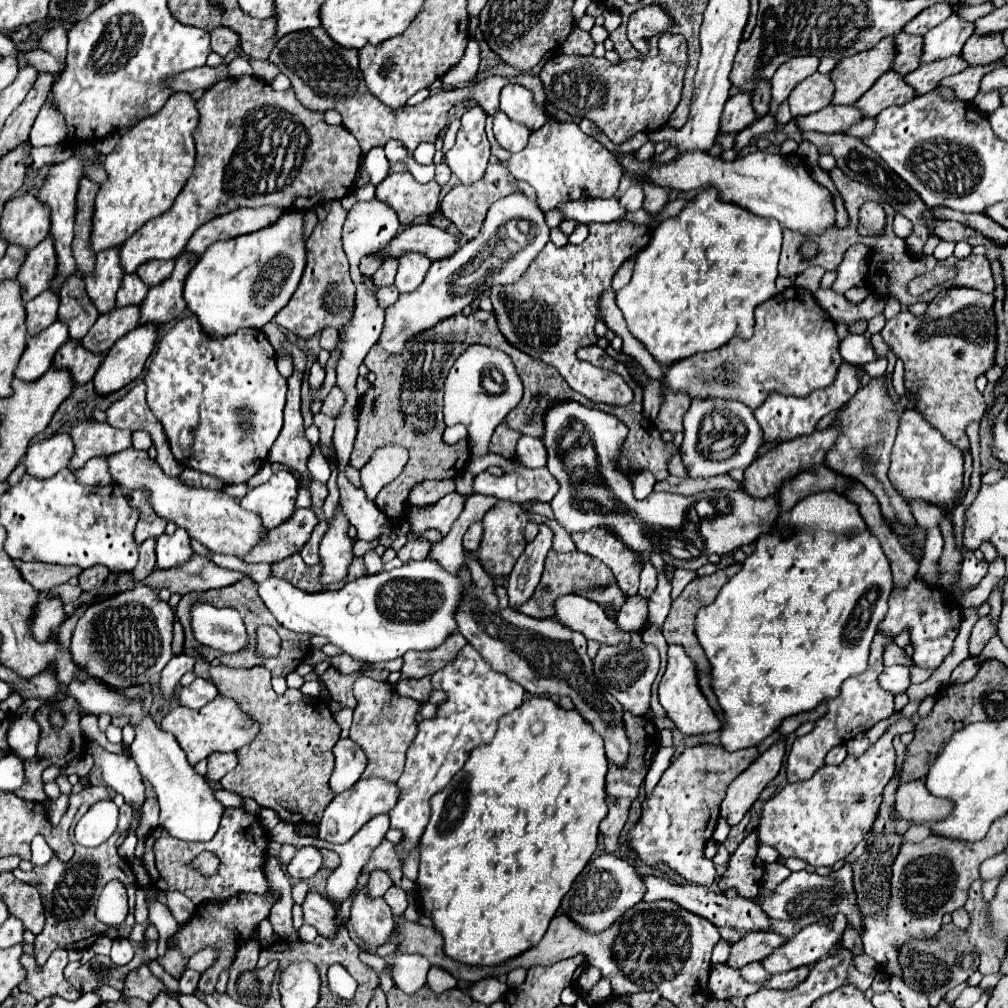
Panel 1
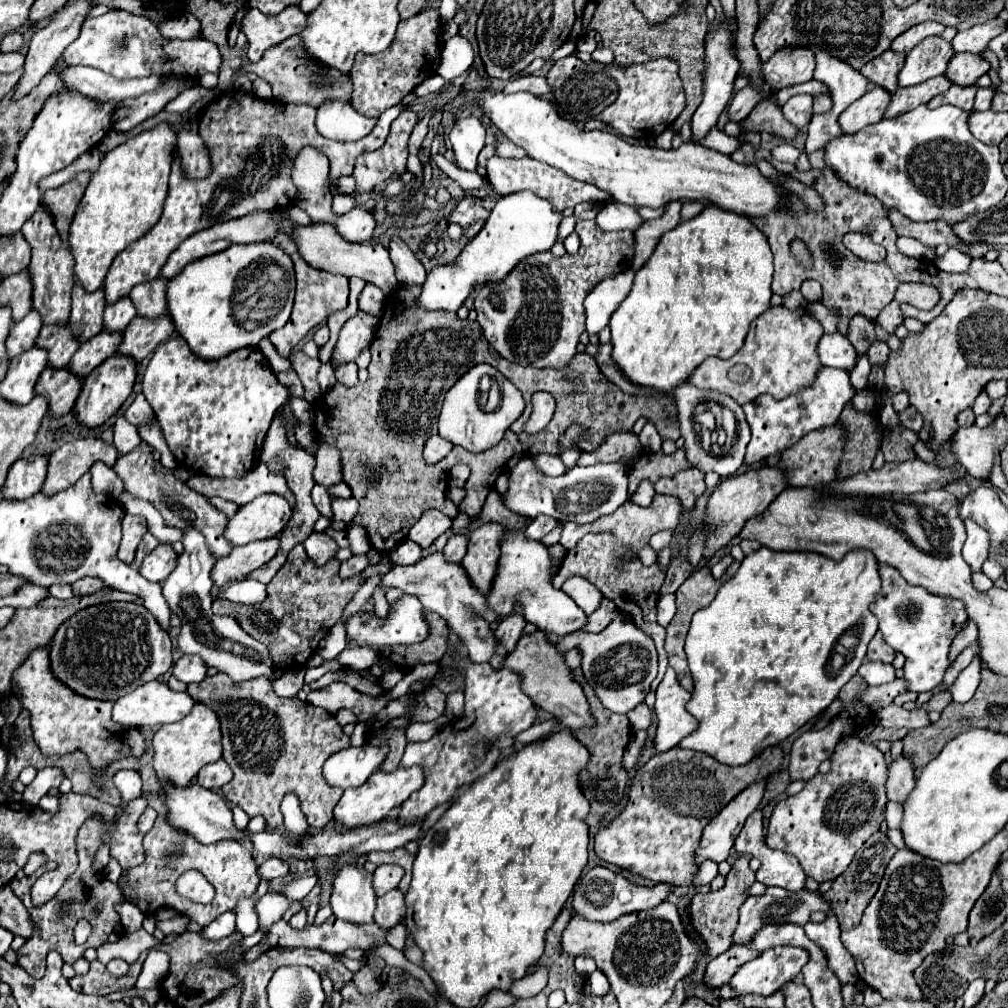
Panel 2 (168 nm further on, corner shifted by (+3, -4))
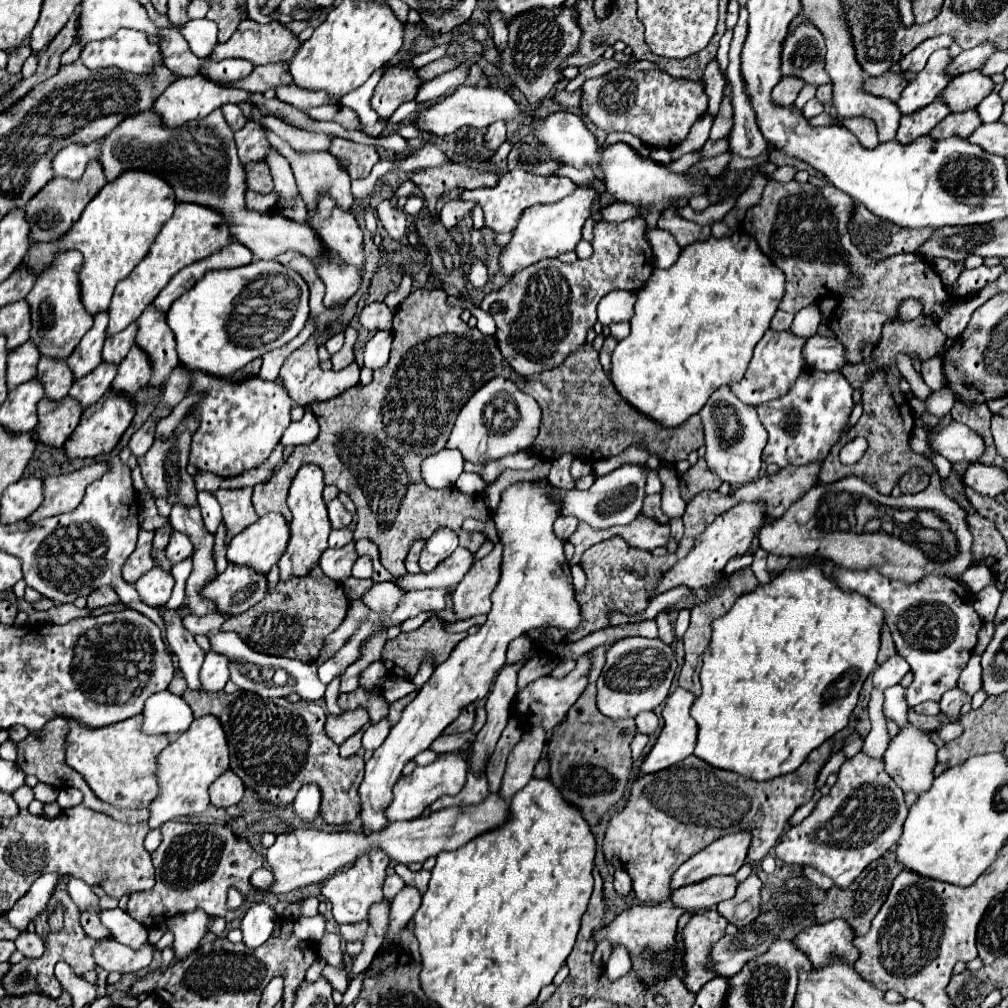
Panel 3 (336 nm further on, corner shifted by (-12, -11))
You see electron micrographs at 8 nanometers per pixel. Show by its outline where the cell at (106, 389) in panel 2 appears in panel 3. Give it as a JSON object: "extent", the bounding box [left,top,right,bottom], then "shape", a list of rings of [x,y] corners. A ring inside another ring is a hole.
{"extent":[64,394,134,458],"shape":[[[106,394],[100,402],[92,404],[84,410],[80,426],[74,430],[72,438],[64,444],[70,458],[94,458],[98,454],[108,454],[124,434],[124,430],[130,426],[134,418],[134,406],[126,394]]]}

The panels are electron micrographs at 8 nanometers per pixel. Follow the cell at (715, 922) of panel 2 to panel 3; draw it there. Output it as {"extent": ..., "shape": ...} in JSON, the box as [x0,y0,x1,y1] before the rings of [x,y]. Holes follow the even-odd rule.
{"extent":[682,910,728,992],"shape":[[[706,910],[698,912],[690,918],[690,922],[682,930],[684,946],[686,946],[686,988],[698,992],[706,982],[714,978],[714,970],[708,970],[712,946],[726,934],[728,920],[716,912]]]}

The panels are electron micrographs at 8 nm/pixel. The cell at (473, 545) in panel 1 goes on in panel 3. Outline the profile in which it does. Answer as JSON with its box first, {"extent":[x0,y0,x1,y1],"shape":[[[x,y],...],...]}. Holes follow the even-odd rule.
{"extent":[394,546,474,590],"shape":[[[462,546],[448,556],[444,562],[436,566],[436,570],[424,574],[404,574],[402,578],[394,578],[396,584],[404,586],[406,590],[424,590],[424,588],[456,588],[464,574],[470,570],[474,562],[474,554],[464,550]]]}

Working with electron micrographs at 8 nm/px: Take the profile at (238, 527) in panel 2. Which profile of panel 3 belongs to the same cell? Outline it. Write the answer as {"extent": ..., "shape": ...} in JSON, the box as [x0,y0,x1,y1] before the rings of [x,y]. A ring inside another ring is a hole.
{"extent":[228,512,290,574],"shape":[[[270,512],[232,538],[228,560],[232,564],[248,564],[266,574],[274,564],[278,564],[288,542],[290,522],[282,514]]]}

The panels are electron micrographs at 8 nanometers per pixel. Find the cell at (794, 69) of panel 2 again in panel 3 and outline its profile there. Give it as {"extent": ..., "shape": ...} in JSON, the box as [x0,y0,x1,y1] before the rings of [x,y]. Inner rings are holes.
{"extent":[782,22,830,84],"shape":[[[802,22],[796,32],[786,40],[782,50],[782,76],[802,78],[806,84],[828,84],[830,78],[824,70],[826,44],[820,30]]]}

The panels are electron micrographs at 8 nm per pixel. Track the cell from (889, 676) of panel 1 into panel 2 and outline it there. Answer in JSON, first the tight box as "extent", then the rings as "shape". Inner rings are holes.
{"extent":[859,661,895,685],"shape":[[[865,661],[863,667],[859,669],[859,675],[869,683],[869,685],[883,685],[895,679],[895,669],[889,663],[881,661]]]}

